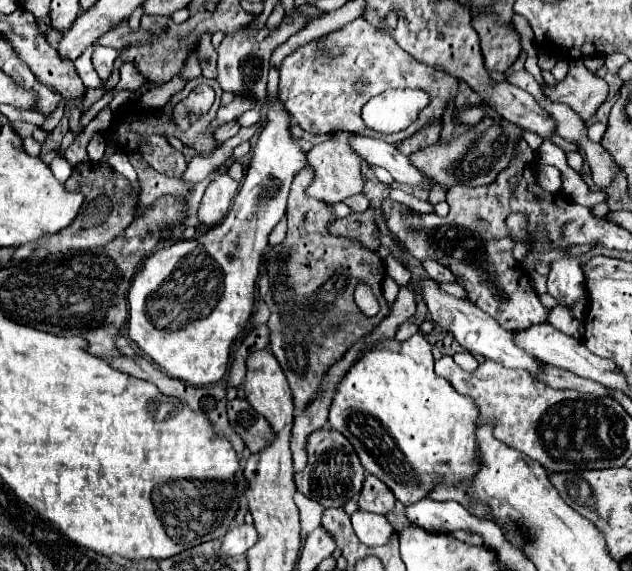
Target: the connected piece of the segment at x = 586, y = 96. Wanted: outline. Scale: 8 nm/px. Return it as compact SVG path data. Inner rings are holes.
M574 59L570 61L566 79L560 81L556 87L544 87L544 93L550 101L570 105L582 117L582 121L588 121L606 101L608 83L602 77L590 73L582 65L582 61Z

